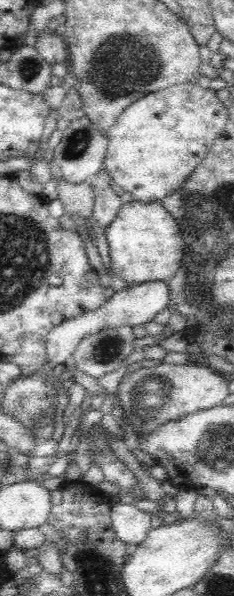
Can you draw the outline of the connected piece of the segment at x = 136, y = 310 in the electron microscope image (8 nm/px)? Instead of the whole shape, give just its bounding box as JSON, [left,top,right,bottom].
[47,281,168,368]

